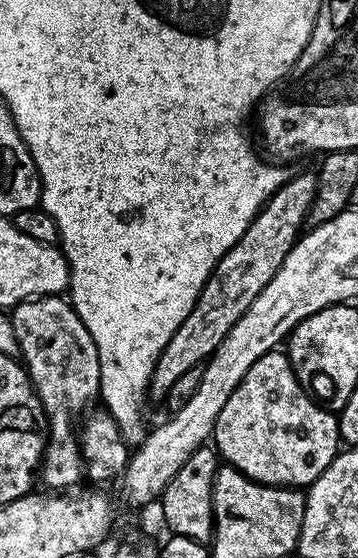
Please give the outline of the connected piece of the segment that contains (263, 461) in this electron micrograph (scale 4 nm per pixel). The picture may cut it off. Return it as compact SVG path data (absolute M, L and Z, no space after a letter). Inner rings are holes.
M275 351L256 359L244 375L244 379L232 391L224 411L214 424L212 444L219 458L233 469L239 469L245 477L258 481L261 485L283 487L309 487L326 470L340 452L338 418L329 409L323 409L298 382L298 376L290 365L285 352Z

